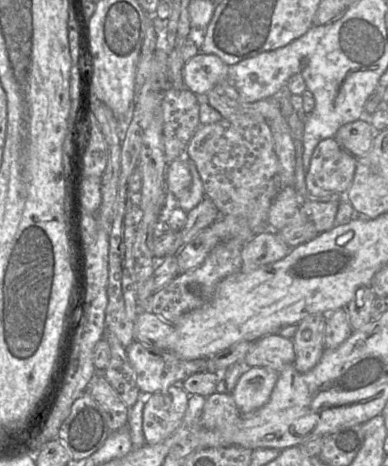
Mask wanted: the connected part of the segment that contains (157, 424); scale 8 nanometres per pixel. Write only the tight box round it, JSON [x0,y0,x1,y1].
[143,385,189,445]

